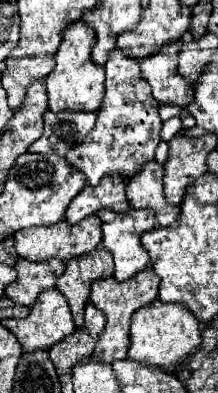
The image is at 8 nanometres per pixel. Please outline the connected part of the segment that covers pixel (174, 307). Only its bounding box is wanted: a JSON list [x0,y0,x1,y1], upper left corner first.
[128,301,200,371]

